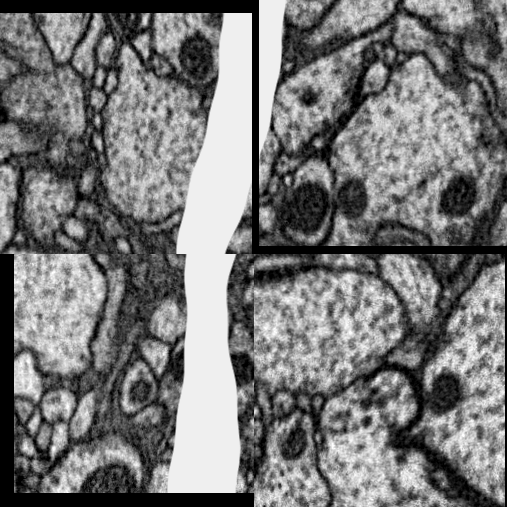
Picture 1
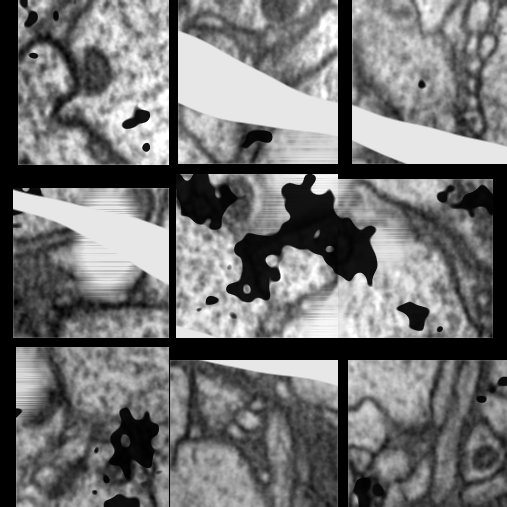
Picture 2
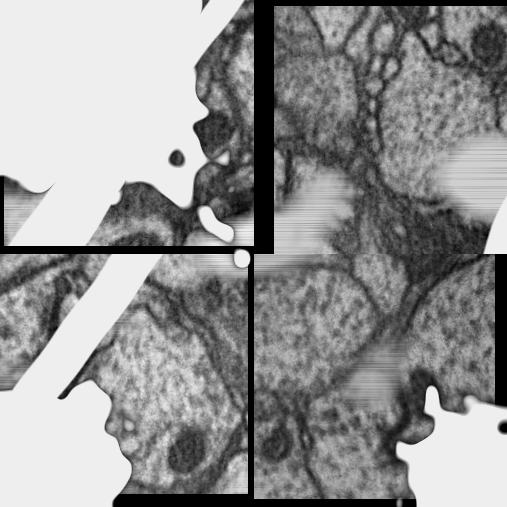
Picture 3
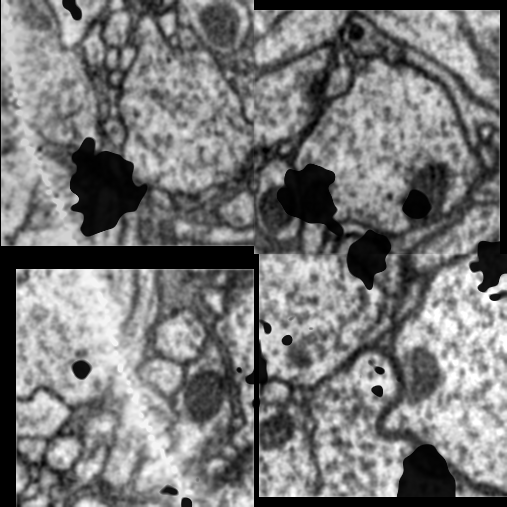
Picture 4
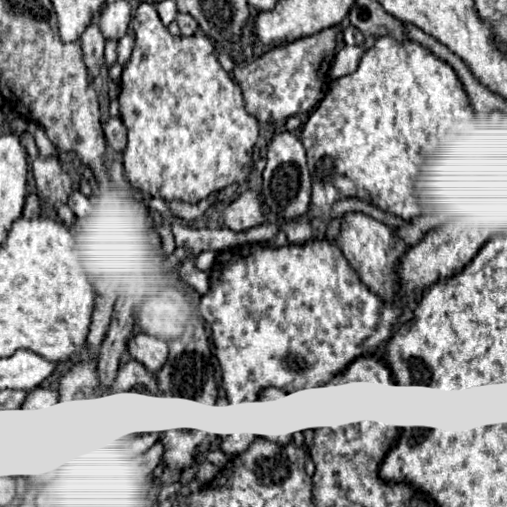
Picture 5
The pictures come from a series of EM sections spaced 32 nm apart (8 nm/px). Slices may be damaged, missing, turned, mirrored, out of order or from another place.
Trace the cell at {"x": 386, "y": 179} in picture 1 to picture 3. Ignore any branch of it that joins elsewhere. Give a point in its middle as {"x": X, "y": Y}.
{"x": 153, "y": 406}

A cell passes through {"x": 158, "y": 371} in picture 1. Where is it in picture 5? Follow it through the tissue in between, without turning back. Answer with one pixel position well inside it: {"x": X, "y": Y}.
{"x": 145, "y": 350}

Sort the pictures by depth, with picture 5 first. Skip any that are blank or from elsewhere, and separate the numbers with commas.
5, 4, 2, 3, 1

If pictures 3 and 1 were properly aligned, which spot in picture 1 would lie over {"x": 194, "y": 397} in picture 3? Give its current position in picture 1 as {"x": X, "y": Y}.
{"x": 468, "y": 142}

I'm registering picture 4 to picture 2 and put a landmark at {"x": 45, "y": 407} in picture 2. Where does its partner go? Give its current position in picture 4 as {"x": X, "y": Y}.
{"x": 214, "y": 393}

